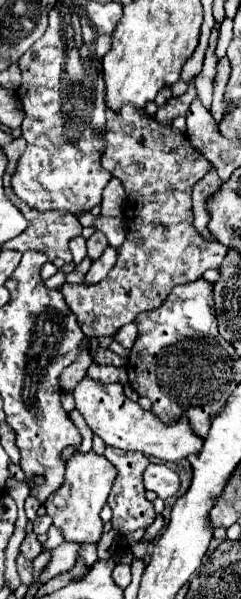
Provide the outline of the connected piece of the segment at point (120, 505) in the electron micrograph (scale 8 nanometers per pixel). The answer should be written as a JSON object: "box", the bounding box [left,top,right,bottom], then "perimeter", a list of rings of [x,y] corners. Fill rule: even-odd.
{"box":[104,446,156,538],"perimeter":[[[106,446],[106,452],[104,456],[118,468],[118,476],[112,484],[112,492],[110,492],[110,498],[108,498],[108,504],[112,508],[112,530],[116,530],[120,534],[120,538],[128,536],[130,532],[136,532],[136,530],[146,530],[154,518],[156,518],[156,510],[154,510],[154,504],[146,500],[144,496],[144,470],[148,468],[150,460],[148,456],[140,454],[140,452],[128,452],[128,450],[116,450],[112,446]]]}

